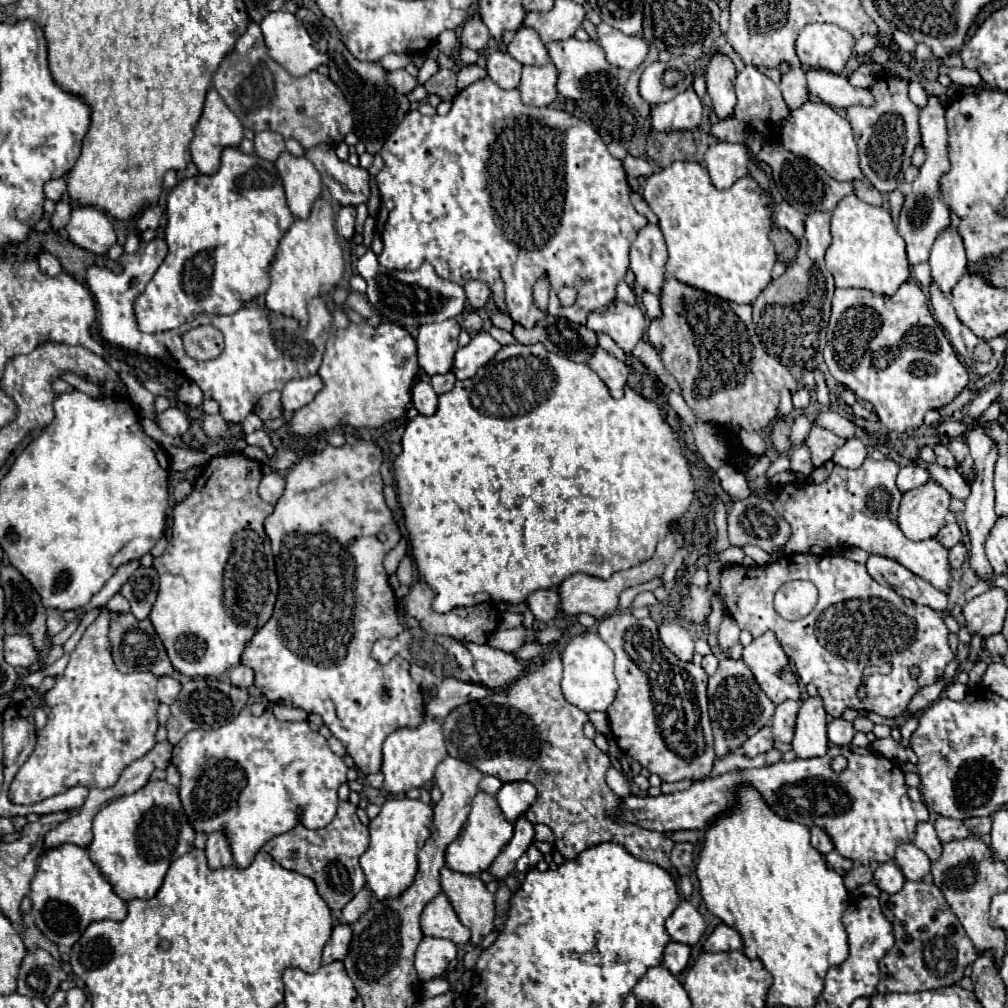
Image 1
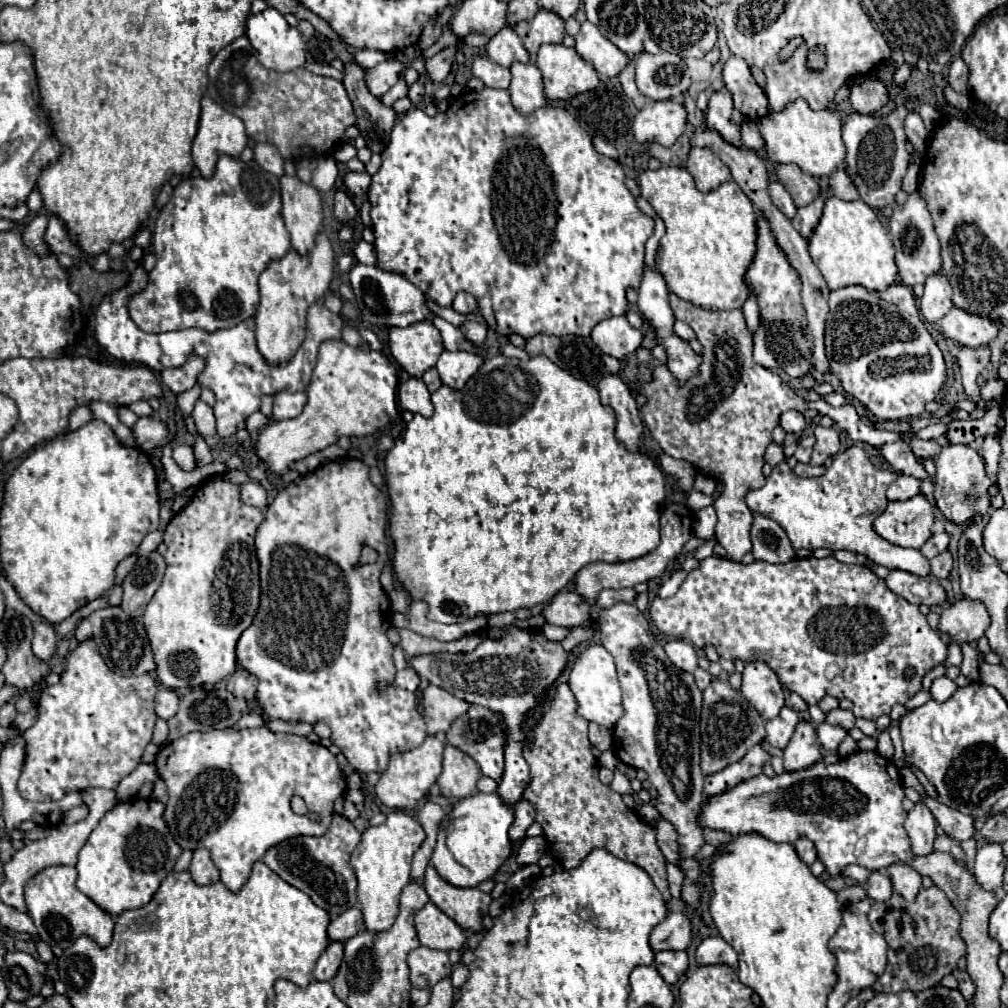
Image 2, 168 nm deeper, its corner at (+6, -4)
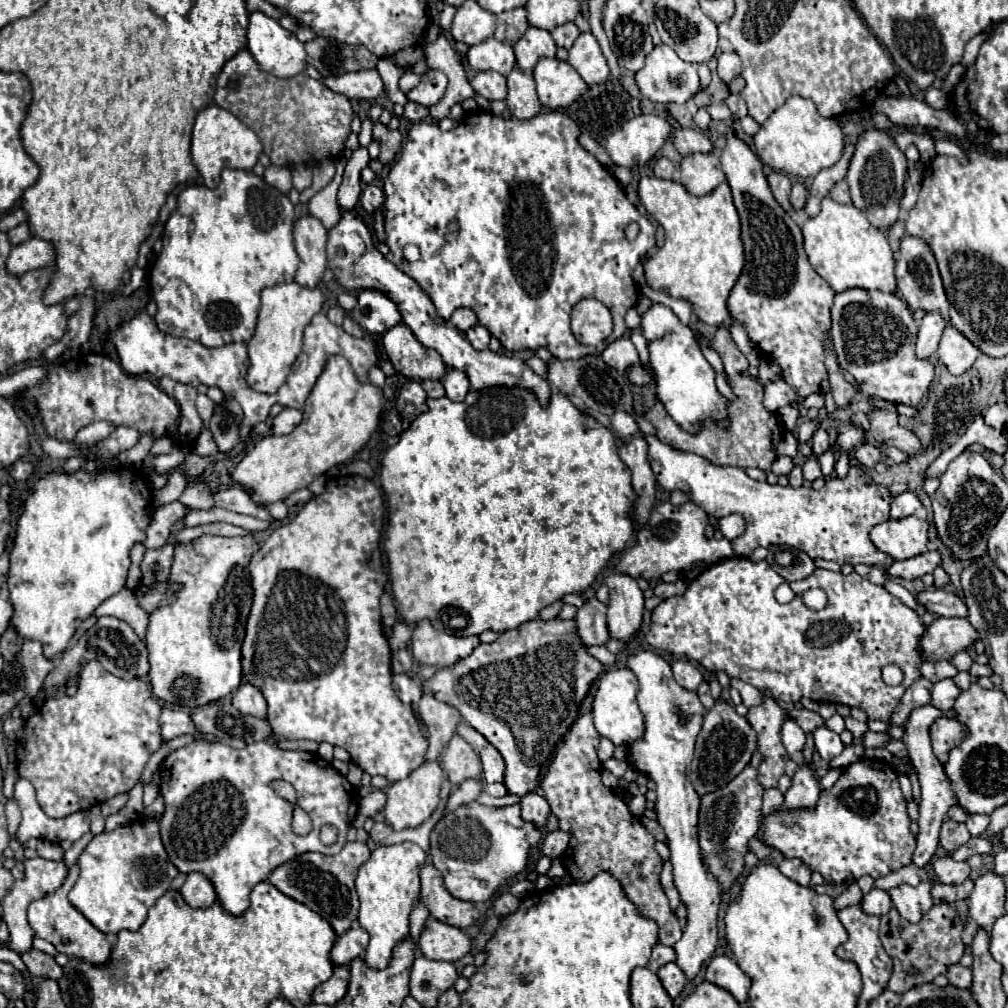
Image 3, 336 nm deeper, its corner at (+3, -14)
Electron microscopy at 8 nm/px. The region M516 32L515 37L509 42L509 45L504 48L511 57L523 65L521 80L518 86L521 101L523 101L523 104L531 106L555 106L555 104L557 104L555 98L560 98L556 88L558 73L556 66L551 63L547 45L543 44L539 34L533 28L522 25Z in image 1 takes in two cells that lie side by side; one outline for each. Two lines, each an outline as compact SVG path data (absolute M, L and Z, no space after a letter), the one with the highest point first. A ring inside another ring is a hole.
M522 25L517 34L505 46L505 51L522 65L545 66L551 63L546 44L535 29Z
M523 65L520 84L521 101L531 106L555 106L555 98L560 96L557 92L558 73L555 65L545 66Z

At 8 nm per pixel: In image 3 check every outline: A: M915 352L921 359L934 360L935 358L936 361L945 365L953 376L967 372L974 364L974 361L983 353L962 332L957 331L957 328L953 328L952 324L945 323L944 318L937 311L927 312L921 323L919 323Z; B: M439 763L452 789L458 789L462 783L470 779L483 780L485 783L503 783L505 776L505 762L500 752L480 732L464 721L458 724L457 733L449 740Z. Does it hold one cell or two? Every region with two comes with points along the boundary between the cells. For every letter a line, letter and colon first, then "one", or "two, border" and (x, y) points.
A: two, border (947, 323), (939, 338), (935, 358)
B: two, border (457, 732), (470, 745), (479, 758), (482, 766), (482, 779)

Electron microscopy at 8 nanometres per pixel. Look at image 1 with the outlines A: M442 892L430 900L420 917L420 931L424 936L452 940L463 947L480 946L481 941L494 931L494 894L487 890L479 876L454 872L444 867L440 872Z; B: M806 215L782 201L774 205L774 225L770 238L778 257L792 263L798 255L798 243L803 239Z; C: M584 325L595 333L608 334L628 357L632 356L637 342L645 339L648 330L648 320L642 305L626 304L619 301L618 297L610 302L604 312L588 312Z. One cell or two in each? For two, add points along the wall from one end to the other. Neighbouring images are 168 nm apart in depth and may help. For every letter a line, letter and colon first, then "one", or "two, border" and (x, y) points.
A: two, border (442, 892), (446, 895), (458, 919), (469, 930), (469, 945)
B: two, border (774, 225), (785, 230), (797, 243)
C: one

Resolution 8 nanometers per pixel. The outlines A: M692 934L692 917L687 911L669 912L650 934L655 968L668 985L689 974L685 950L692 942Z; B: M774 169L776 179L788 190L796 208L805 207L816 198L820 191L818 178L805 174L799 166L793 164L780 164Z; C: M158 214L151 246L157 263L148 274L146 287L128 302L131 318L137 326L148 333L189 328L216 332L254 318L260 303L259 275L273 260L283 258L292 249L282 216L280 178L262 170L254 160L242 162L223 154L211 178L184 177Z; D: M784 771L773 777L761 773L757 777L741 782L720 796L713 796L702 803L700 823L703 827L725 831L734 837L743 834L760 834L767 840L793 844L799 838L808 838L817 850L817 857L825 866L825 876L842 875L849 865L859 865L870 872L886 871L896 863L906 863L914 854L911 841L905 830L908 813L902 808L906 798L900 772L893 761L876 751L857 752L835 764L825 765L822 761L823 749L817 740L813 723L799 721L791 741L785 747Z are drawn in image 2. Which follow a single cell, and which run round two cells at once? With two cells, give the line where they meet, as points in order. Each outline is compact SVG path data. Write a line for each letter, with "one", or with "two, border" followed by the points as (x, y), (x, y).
A: two, border (684, 951), (663, 949), (655, 952)
B: one
C: one
D: two, border (821, 761), (819, 760), (805, 769), (784, 771)

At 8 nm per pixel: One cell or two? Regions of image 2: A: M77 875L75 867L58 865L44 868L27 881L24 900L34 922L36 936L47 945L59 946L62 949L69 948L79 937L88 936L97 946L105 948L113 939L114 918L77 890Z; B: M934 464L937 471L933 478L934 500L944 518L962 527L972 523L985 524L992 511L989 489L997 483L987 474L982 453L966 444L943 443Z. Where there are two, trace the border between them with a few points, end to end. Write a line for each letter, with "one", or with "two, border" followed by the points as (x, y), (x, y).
A: one
B: one

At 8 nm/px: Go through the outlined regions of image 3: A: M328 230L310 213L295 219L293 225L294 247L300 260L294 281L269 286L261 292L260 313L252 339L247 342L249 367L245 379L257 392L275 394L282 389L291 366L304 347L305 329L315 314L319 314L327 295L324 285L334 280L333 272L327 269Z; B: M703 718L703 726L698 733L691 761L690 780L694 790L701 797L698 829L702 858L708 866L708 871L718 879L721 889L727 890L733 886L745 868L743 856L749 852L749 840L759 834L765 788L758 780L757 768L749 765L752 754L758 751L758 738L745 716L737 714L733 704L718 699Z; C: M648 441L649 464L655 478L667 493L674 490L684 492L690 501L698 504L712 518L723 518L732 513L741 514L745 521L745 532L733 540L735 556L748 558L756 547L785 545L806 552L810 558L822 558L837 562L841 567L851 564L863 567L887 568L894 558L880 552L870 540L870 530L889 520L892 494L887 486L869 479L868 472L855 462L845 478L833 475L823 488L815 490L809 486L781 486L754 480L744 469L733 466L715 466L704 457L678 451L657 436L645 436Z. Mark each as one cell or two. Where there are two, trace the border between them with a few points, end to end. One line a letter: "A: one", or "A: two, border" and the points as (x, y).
A: two, border (327, 269), (313, 287), (299, 285), (294, 281)
B: two, border (748, 765), (723, 786), (700, 796)
C: one

